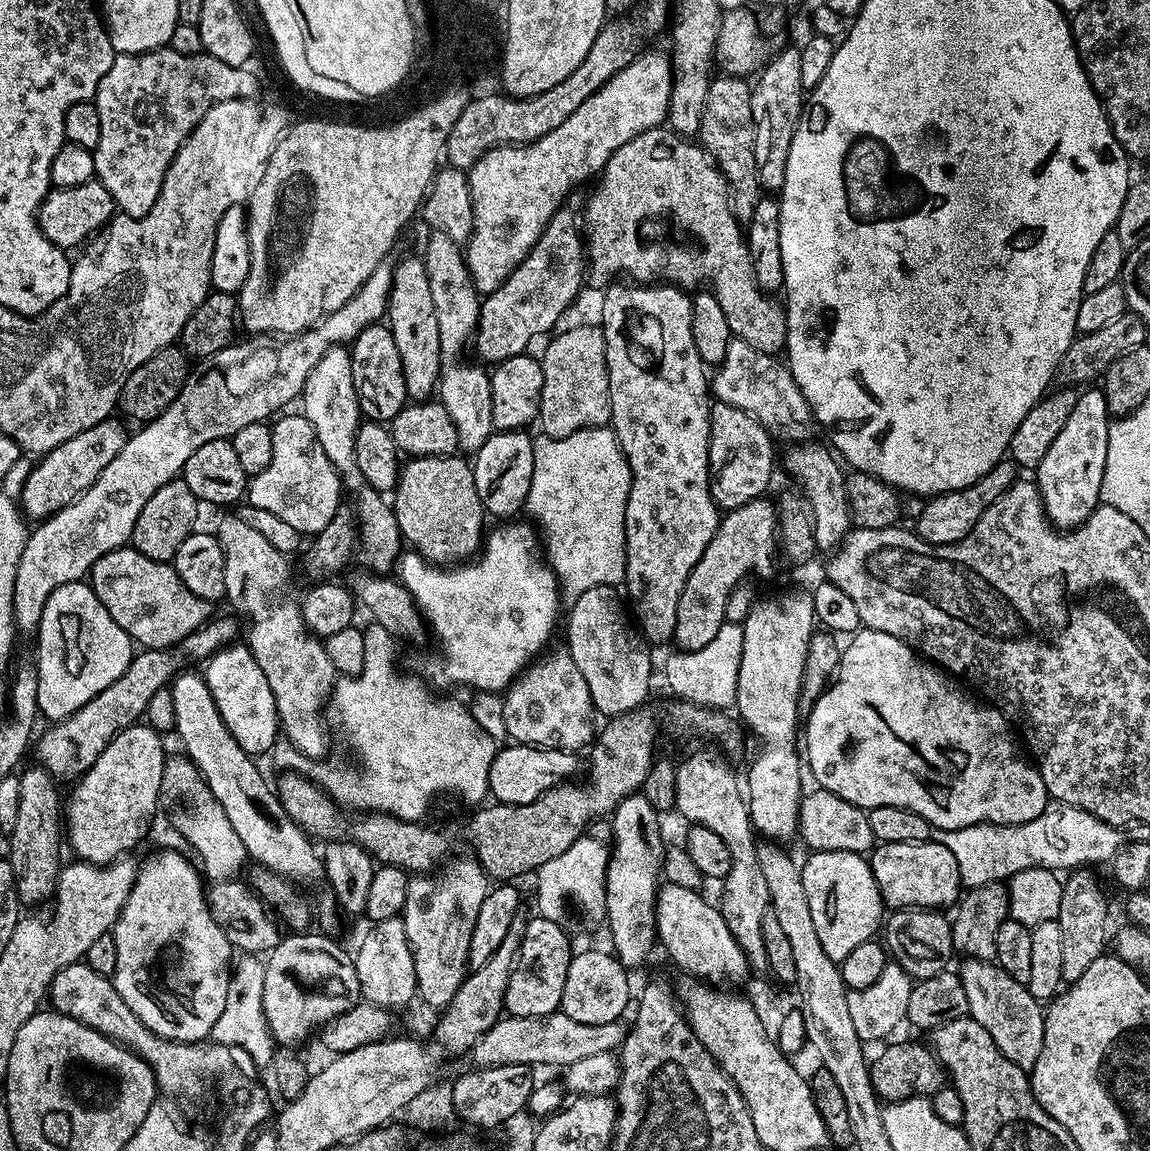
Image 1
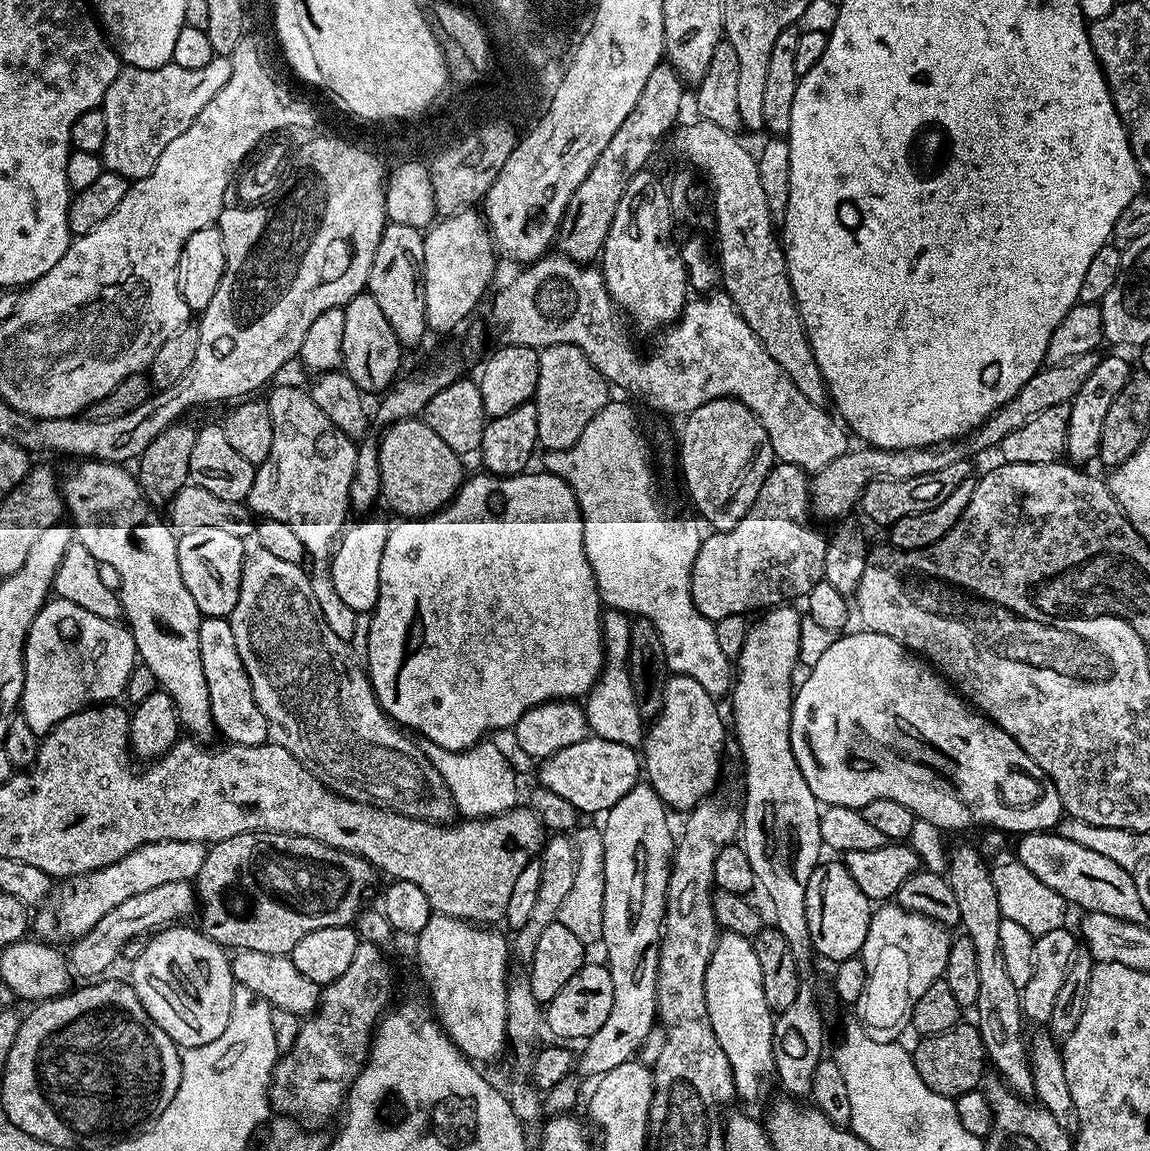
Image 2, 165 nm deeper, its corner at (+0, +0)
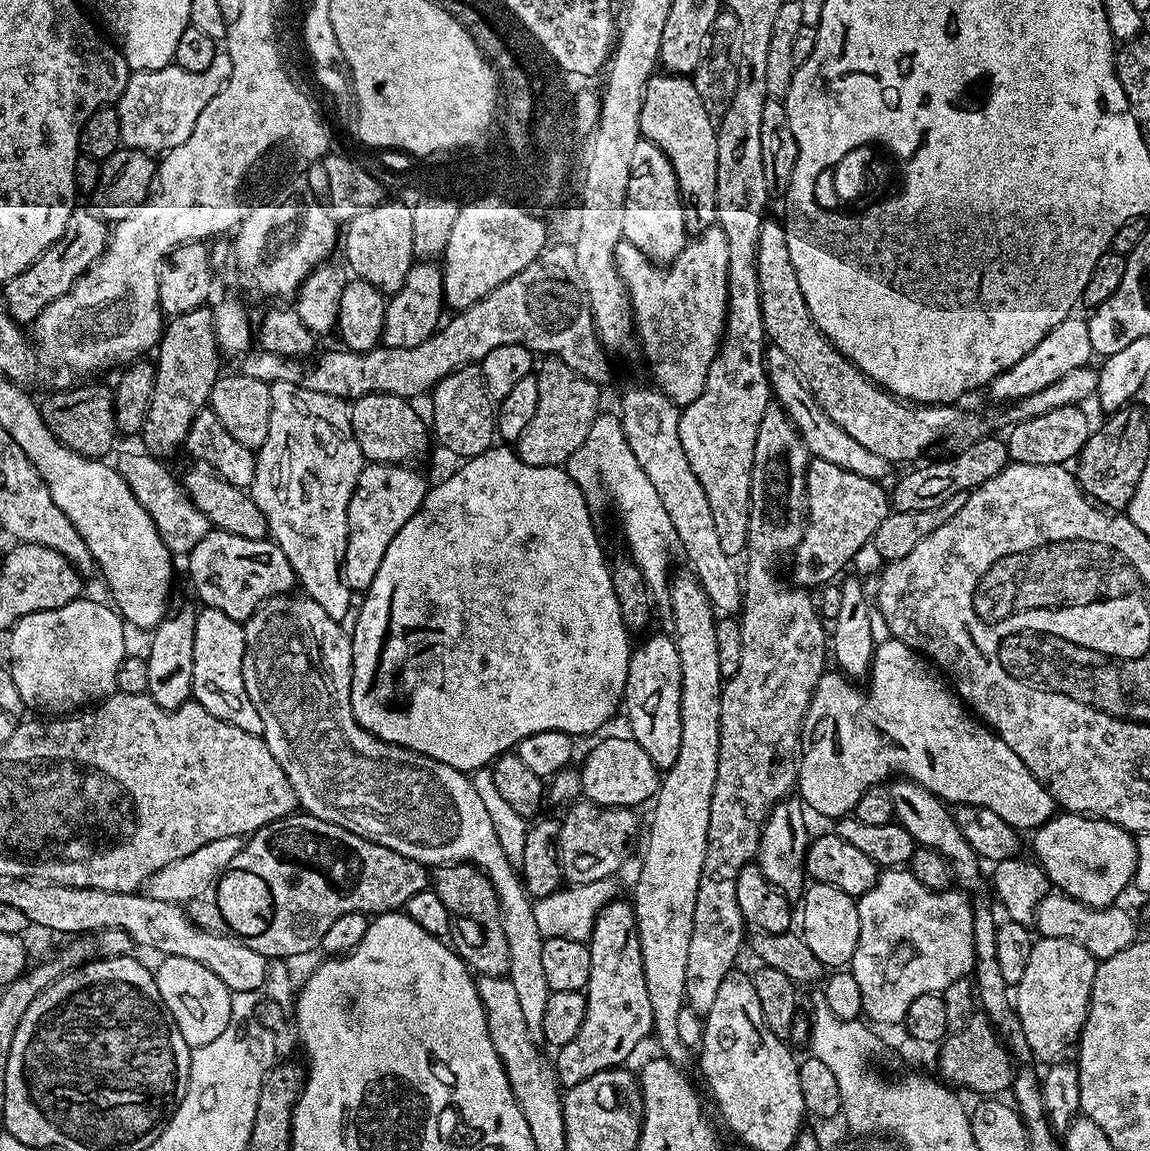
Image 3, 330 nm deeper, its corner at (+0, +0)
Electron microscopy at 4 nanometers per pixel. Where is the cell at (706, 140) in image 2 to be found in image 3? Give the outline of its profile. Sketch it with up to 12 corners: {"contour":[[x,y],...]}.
{"contour":[[783,223],[756,265],[765,337],[834,426],[896,466],[1083,405],[1097,369],[989,412],[905,402],[812,322]]}

